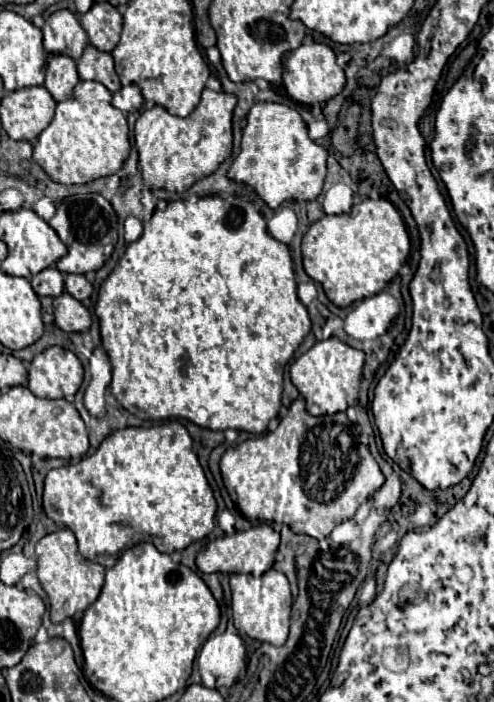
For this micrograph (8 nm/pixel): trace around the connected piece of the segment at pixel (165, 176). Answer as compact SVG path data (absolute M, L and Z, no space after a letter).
M205 87L201 93L201 103L187 117L171 115L159 105L143 111L135 123L135 147L139 151L139 165L145 185L149 189L181 193L187 191L197 179L211 175L227 159L227 155L231 157L231 119L235 105L235 95Z

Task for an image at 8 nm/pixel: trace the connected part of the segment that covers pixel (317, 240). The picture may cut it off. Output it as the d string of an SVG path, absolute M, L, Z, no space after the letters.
M385 197L357 203L345 215L325 215L303 235L305 273L323 285L325 295L337 307L349 307L383 291L397 275L411 251L409 233L399 211Z

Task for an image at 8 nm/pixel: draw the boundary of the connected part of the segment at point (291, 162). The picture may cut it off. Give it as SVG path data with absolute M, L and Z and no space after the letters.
M259 101L247 115L247 127L243 129L241 153L233 159L229 179L251 185L257 195L277 209L285 199L313 201L323 189L327 165L327 151L319 147L307 135L307 125L301 115L281 103Z

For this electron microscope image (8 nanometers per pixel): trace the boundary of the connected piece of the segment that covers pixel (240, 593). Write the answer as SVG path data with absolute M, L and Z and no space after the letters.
M269 569L261 577L253 575L231 575L231 593L233 593L233 621L235 629L241 635L247 635L257 641L265 641L271 645L283 645L289 633L289 615L291 615L291 589L289 581L283 573Z

